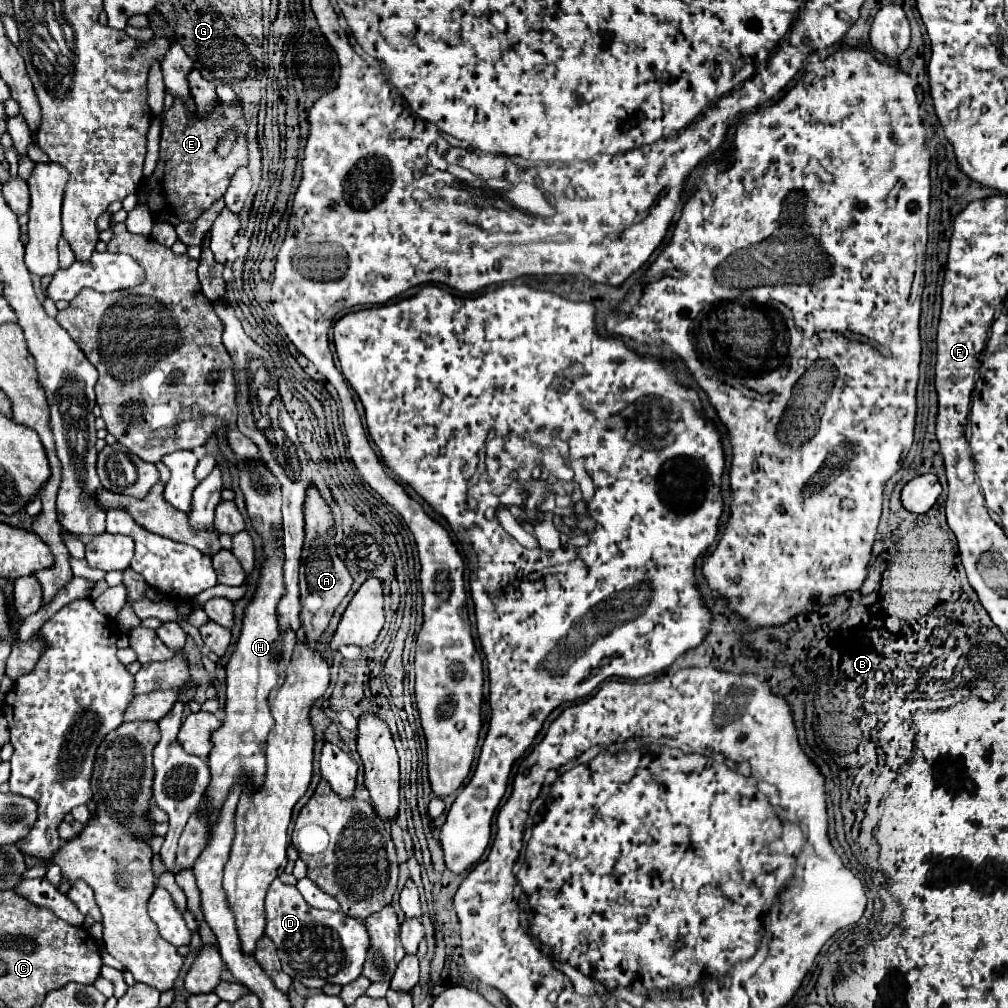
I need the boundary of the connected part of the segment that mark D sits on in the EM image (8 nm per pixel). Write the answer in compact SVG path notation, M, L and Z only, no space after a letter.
M274 879L266 895L266 933L278 947L278 957L282 961L282 971L292 979L300 981L310 989L322 989L326 983L346 985L360 977L366 953L368 953L368 929L364 921L346 917L342 911L320 911L310 907L300 891L294 885L284 885L280 879Z

